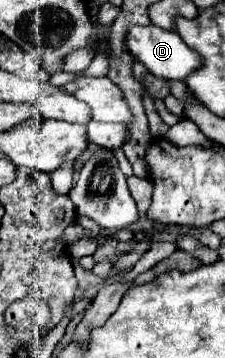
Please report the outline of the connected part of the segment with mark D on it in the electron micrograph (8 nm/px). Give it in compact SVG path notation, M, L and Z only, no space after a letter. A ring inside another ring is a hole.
M156 25L132 27L128 37L126 37L126 47L134 55L134 59L138 59L146 65L146 69L150 73L154 73L156 77L162 77L166 81L172 81L172 79L184 81L184 77L188 77L188 73L196 71L198 65L202 63L198 59L198 53L192 51L188 45L184 45L182 37L176 31L166 31L166 29L160 29Z

